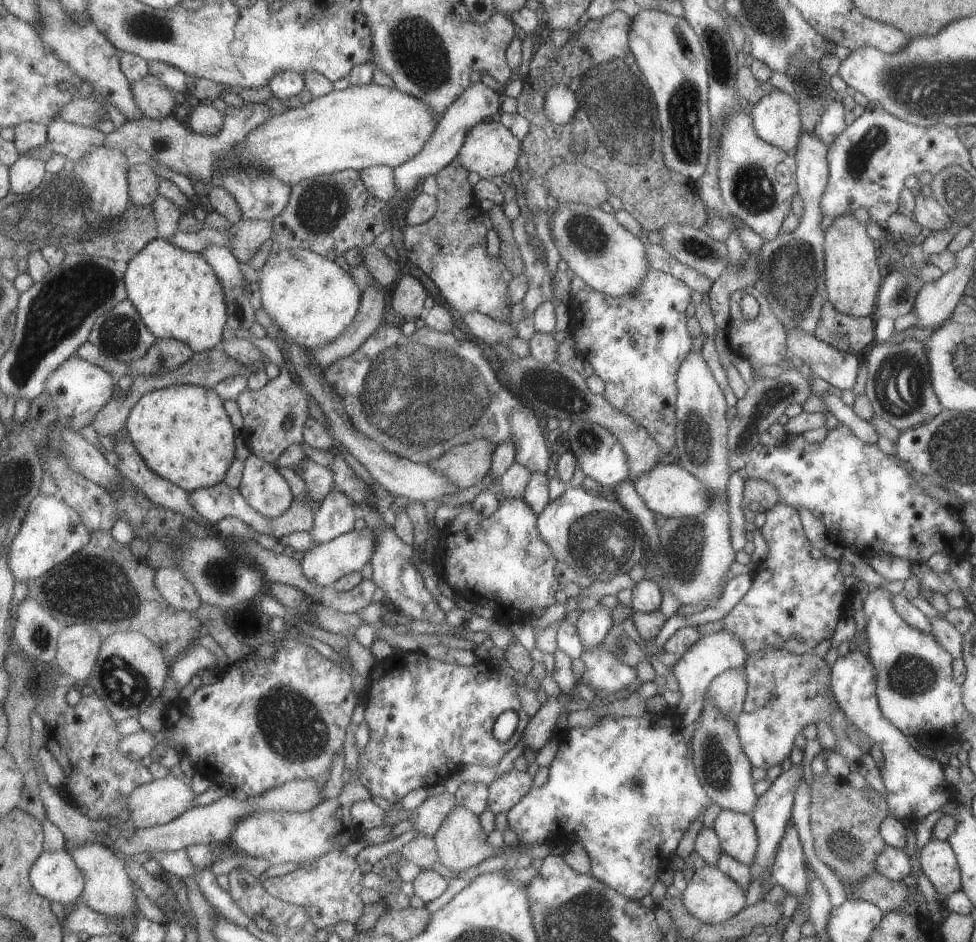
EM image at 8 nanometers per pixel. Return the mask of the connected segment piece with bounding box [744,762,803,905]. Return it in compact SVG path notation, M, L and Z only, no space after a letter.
M802 762L799 766L791 766L783 773L779 774L771 786L757 797L757 802L753 806L753 812L749 815L756 834L757 834L757 854L755 854L755 860L753 864L748 866L751 872L751 882L745 892L746 905L755 905L766 899L765 888L761 884L761 874L771 877L771 866L773 866L773 860L775 857L775 850L783 838L786 825L789 823L791 807L793 804L794 792L803 778L803 769L801 768Z

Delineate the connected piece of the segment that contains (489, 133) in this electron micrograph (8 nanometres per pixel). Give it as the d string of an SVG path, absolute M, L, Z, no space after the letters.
M487 119L471 128L458 158L467 170L477 173L481 178L498 180L503 174L517 168L517 162L524 153L522 142L498 119Z

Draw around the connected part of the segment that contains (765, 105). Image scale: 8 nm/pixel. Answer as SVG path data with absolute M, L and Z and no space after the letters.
M774 89L759 98L750 116L755 135L763 142L794 156L802 127L796 100Z

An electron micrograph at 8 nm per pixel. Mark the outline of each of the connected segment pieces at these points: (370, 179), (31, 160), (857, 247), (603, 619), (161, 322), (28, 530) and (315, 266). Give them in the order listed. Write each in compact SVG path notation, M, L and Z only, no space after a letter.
M376 165L361 170L362 180L366 188L380 200L393 202L397 196L397 180L394 168L388 165Z
M23 155L10 167L10 182L15 194L29 194L45 180L45 162L30 155Z
M845 212L825 229L823 262L825 262L825 298L835 312L853 317L870 316L883 276L877 269L878 242L866 234L866 226Z
M599 604L595 610L583 610L575 622L579 641L585 650L597 648L606 638L613 621L610 616L611 608Z
M168 239L152 241L142 252L128 263L126 271L128 299L139 310L145 325L153 332L156 339L181 340L191 346L195 353L220 348L223 343L223 331L228 324L228 306L225 290L217 272L201 253L179 248Z
M39 494L31 504L28 516L17 537L11 544L9 566L17 581L26 582L39 578L55 566L66 562L87 547L92 540L92 532L83 523L82 515L65 502L60 495Z
M280 248L259 271L262 308L293 342L307 349L337 340L355 320L362 306L361 290L353 275L311 250Z

